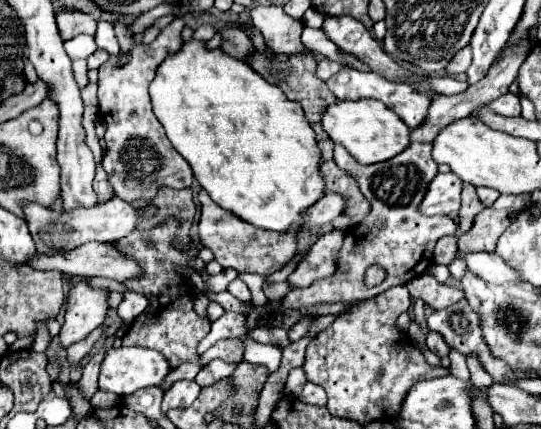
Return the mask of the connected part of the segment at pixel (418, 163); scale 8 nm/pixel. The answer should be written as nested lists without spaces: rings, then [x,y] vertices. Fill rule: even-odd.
[[[411,143],[393,159],[373,165],[359,165],[341,145],[335,145],[335,163],[339,169],[355,177],[361,193],[371,203],[371,215],[353,229],[353,239],[345,239],[345,245],[337,257],[337,267],[341,269],[337,269],[329,279],[321,279],[305,289],[291,291],[283,299],[283,307],[287,309],[369,299],[393,285],[405,285],[407,281],[423,275],[431,265],[437,239],[443,235],[455,235],[455,223],[451,217],[425,217],[417,211],[427,185],[437,175],[437,163],[431,159],[431,143]],[[369,265],[379,265],[387,273],[385,281],[377,287],[365,285],[365,269]]]

